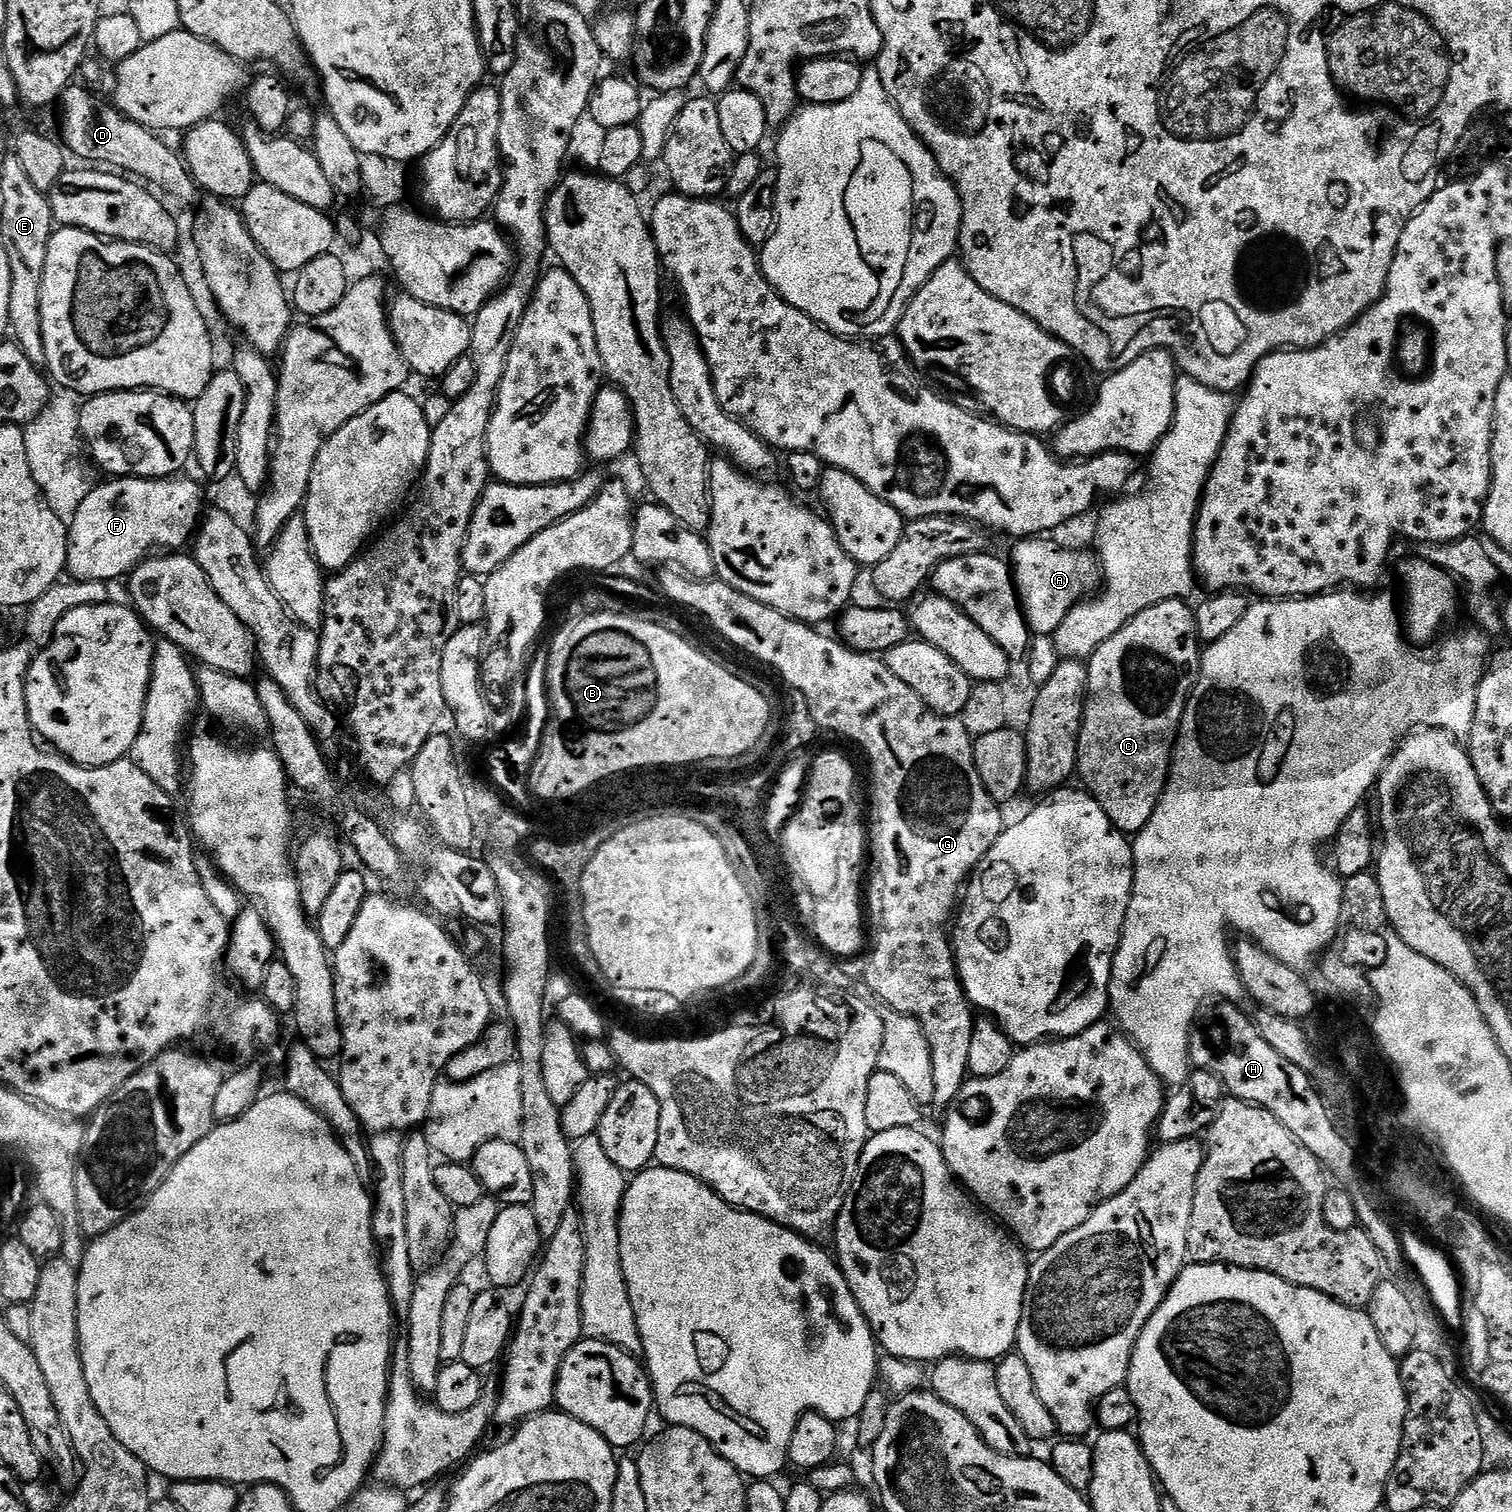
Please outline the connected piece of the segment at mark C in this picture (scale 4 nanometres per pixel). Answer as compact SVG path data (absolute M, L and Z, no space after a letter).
M1167 600L1158 602L1158 606L1150 606L1142 610L1118 634L1114 634L1102 646L1098 646L1095 654L1088 657L1086 665L1089 672L1089 682L1087 690L1087 700L1084 704L1084 720L1081 723L1081 734L1077 742L1077 762L1076 770L1078 779L1084 784L1086 791L1095 798L1098 806L1106 810L1106 818L1114 822L1114 826L1125 834L1135 834L1141 832L1150 822L1154 810L1164 793L1164 787L1168 781L1168 771L1172 768L1172 749L1176 747L1176 735L1182 722L1182 714L1188 705L1188 699L1192 697L1192 688L1196 685L1196 680L1200 676L1200 658L1202 655L1202 641L1196 629L1196 614L1191 607L1187 608L1184 600Z

